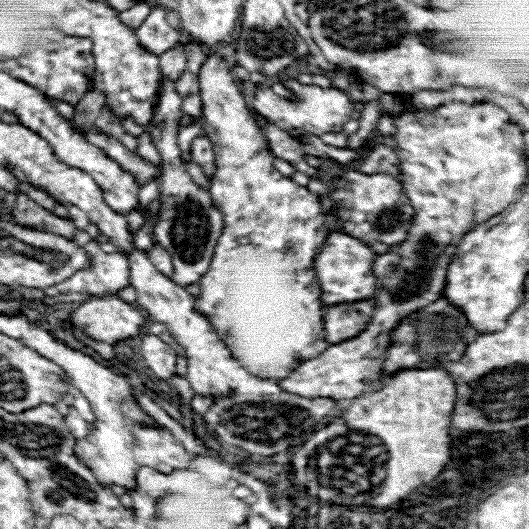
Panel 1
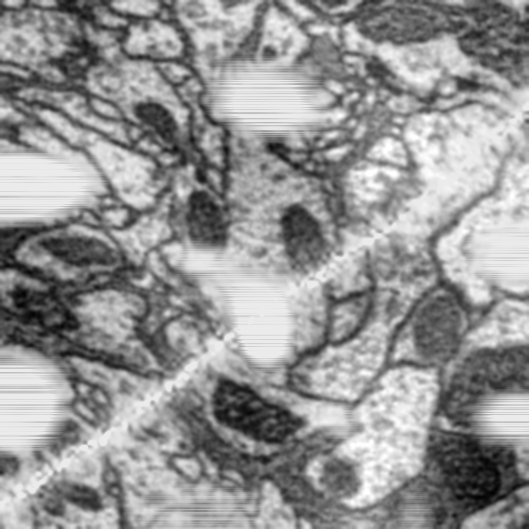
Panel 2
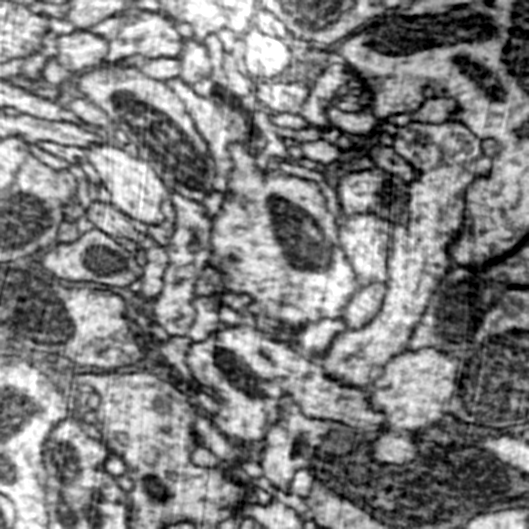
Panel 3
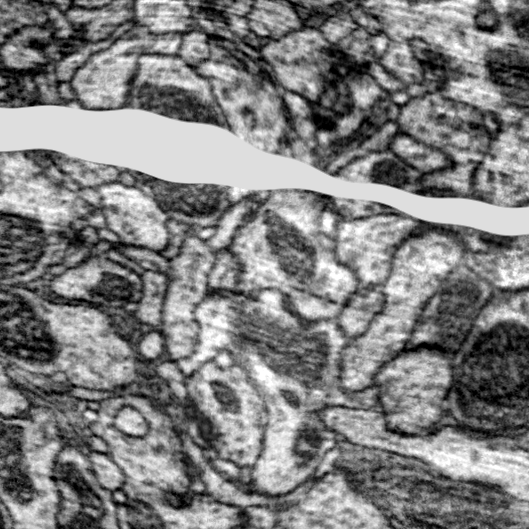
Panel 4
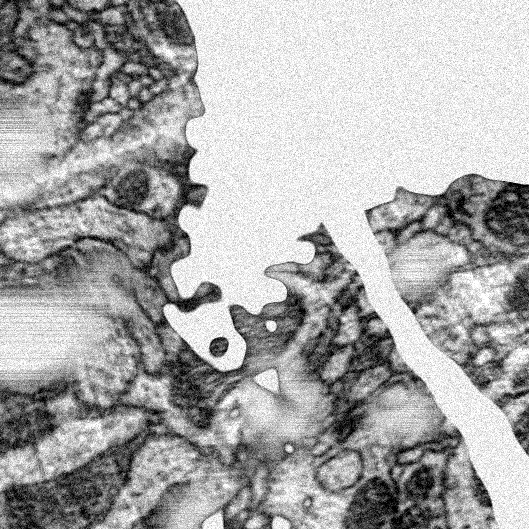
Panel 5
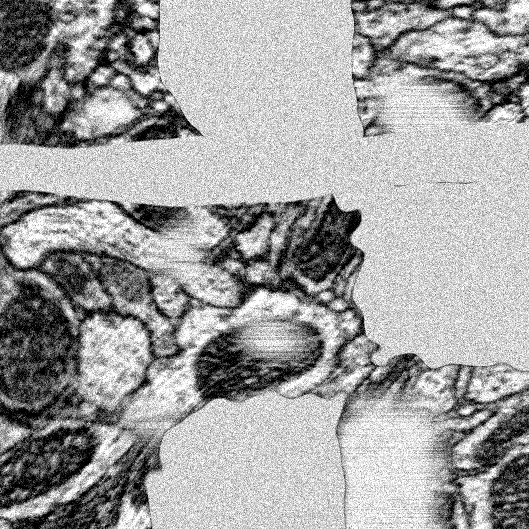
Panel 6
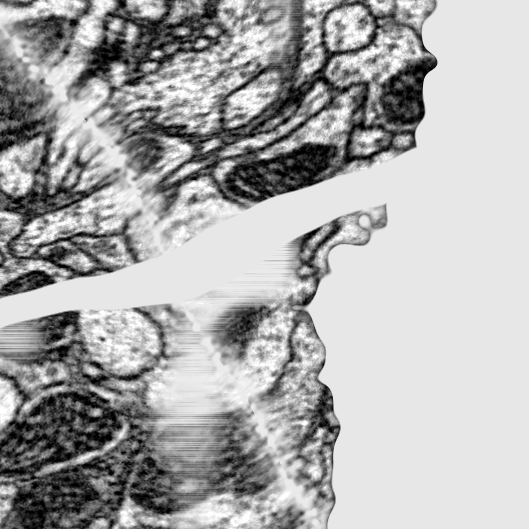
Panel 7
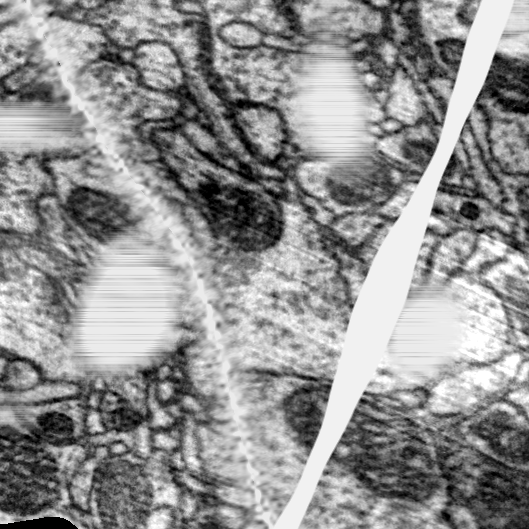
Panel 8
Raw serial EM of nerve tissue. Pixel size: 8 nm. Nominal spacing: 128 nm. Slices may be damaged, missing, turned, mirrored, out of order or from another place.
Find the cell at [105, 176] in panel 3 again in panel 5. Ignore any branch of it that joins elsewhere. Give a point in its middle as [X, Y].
[404, 197]

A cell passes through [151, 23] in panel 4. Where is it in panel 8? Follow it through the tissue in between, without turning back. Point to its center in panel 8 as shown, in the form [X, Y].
[158, 67]

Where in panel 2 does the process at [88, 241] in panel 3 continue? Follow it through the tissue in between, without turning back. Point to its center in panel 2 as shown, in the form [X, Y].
[69, 254]

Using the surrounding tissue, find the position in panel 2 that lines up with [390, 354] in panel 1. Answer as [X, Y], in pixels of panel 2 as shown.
[385, 364]

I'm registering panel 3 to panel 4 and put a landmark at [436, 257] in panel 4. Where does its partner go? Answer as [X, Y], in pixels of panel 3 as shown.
[436, 246]

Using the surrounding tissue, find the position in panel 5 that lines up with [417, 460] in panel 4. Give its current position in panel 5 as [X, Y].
[95, 457]

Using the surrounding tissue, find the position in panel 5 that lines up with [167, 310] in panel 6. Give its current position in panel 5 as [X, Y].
[143, 299]

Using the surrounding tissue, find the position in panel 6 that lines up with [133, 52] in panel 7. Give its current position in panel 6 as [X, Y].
[138, 20]

